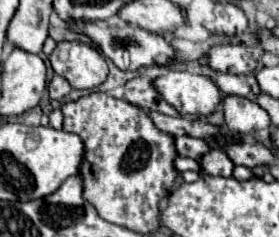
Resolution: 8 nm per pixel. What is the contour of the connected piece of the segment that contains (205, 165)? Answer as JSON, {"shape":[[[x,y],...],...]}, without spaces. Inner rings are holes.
{"shape":[[[212,148],[204,156],[200,156],[198,164],[202,172],[210,176],[232,176],[232,168],[234,168],[232,160],[220,148]]]}

